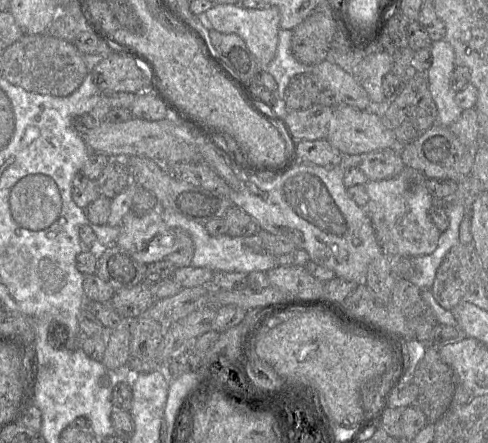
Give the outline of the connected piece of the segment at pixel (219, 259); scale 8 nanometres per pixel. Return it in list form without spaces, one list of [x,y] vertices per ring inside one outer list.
[[[162,210],[161,216],[171,228],[185,230],[192,238],[195,246],[191,266],[208,268],[214,272],[267,272],[276,266],[276,258],[263,247],[258,234],[247,237],[232,237],[229,235],[212,236],[205,225],[189,220],[173,210]]]

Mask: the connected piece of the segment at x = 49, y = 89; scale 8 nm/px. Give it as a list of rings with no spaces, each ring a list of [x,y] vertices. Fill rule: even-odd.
[[[48,33],[24,34],[2,52],[2,76],[11,84],[41,95],[66,97],[75,92],[84,81],[88,70],[83,54],[72,42]]]

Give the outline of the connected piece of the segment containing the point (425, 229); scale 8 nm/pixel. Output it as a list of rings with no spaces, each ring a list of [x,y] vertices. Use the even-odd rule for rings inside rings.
[[[405,166],[396,177],[380,181],[369,180],[366,183],[369,196],[366,211],[382,251],[387,256],[424,256],[437,248],[441,232],[429,216],[433,197],[426,187],[427,179],[418,170]]]

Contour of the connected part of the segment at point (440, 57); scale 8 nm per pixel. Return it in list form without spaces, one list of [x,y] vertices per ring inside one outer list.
[[[444,39],[432,42],[430,51],[432,64],[426,78],[438,111],[437,123],[448,127],[463,111],[456,103],[457,92],[451,85],[451,76],[456,68],[455,53],[452,45]]]

